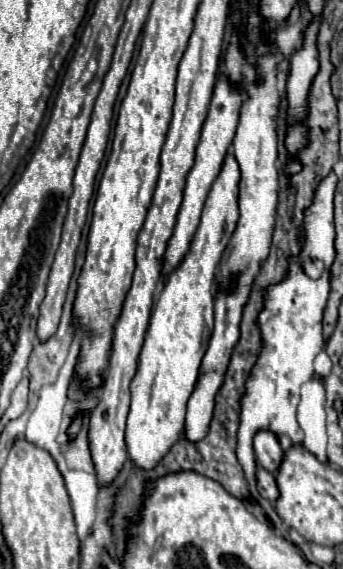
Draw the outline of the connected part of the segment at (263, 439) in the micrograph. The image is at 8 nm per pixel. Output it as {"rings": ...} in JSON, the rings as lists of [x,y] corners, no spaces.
{"rings":[[[257,432],[255,436],[255,456],[257,456],[257,464],[265,470],[269,470],[271,474],[277,474],[281,458],[283,458],[283,450],[279,446],[279,440],[275,434],[271,432]]]}

